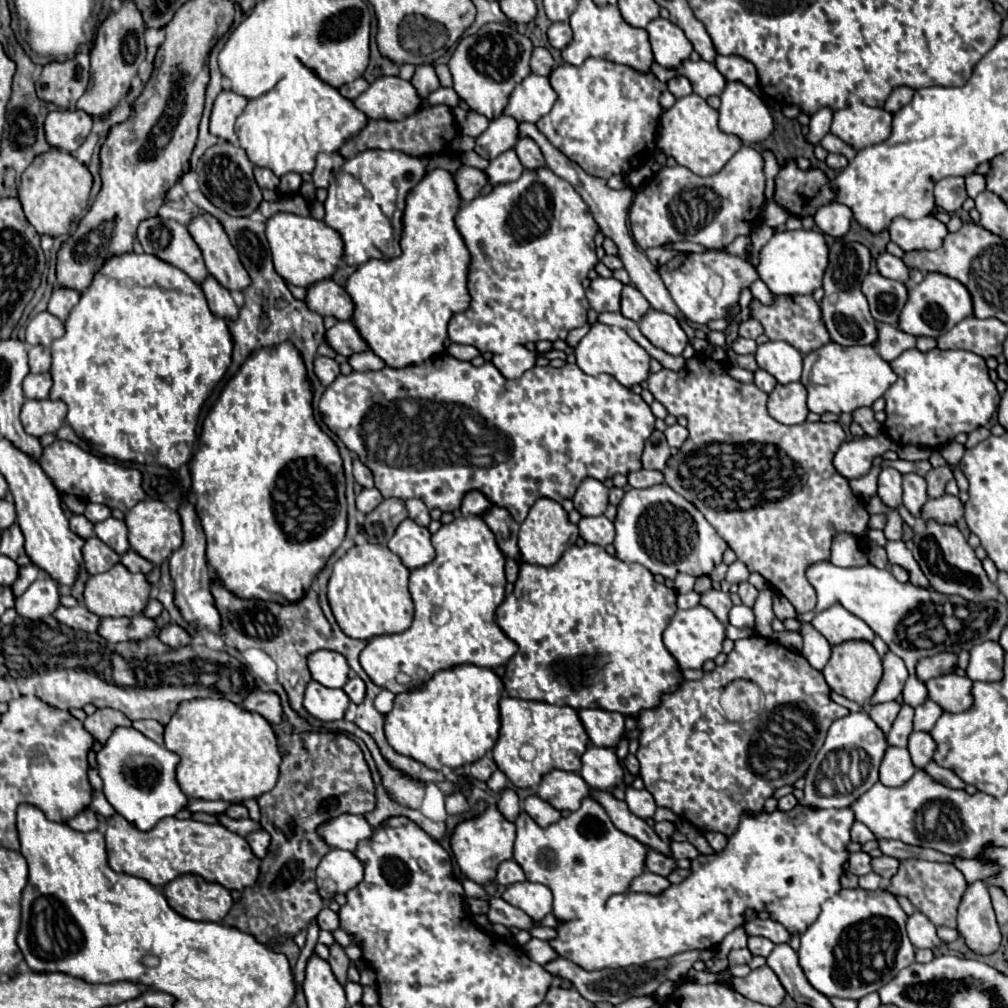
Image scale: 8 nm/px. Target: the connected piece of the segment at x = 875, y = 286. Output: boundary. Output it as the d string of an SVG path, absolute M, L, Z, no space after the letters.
M869 273L863 281L863 293L875 321L897 325L899 313L907 303L907 287L903 283L887 279L881 273Z

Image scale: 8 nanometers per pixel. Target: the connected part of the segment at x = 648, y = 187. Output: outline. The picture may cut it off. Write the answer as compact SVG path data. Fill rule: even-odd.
M743 145L729 161L727 165L711 177L699 177L691 173L683 165L665 167L663 171L655 173L641 189L635 191L635 199L629 213L631 223L631 235L639 249L649 247L663 247L667 243L679 243L679 241L691 241L701 243L709 249L723 249L727 247L735 237L749 235L761 219L761 209L765 203L765 173L763 173L763 159L761 153L755 151L749 145Z

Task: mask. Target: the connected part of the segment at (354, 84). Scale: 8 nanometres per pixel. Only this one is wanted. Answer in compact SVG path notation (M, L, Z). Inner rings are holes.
M359 77L357 81L351 81L351 83L347 83L347 85L343 85L343 87L339 87L339 93L343 95L343 97L347 97L347 99L357 99L365 89L369 87L369 83L363 79L363 77Z

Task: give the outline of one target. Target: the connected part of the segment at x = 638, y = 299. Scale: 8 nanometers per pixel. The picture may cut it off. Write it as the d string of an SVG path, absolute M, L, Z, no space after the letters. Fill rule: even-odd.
M625 285L621 291L621 313L627 319L639 321L649 311L649 301L633 285Z

